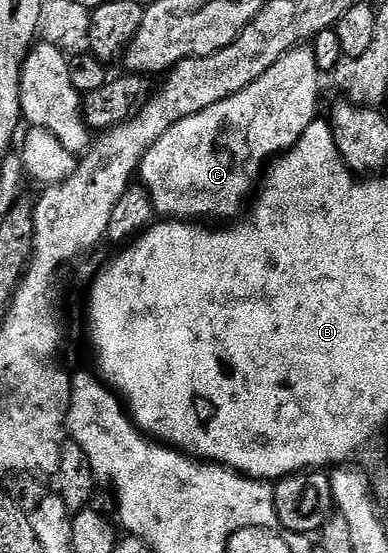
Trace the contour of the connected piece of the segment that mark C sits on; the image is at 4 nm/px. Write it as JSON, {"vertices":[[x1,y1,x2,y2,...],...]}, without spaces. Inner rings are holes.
{"vertices":[[302,44,281,56,275,65,241,92,172,126,148,150,139,169,139,180,141,178,152,209,168,219,219,218,221,222,236,219,247,196,258,185,265,165,291,149,318,119,319,79,321,73,314,47]]}

